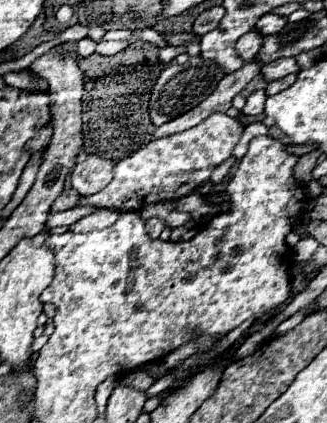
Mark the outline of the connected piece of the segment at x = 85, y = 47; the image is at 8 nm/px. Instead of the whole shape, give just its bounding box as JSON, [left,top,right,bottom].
[77,39,97,59]

